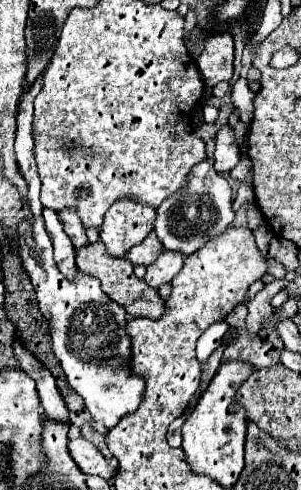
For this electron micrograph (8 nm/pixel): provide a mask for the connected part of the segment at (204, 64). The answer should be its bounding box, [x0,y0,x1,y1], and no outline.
[197,31,233,87]

